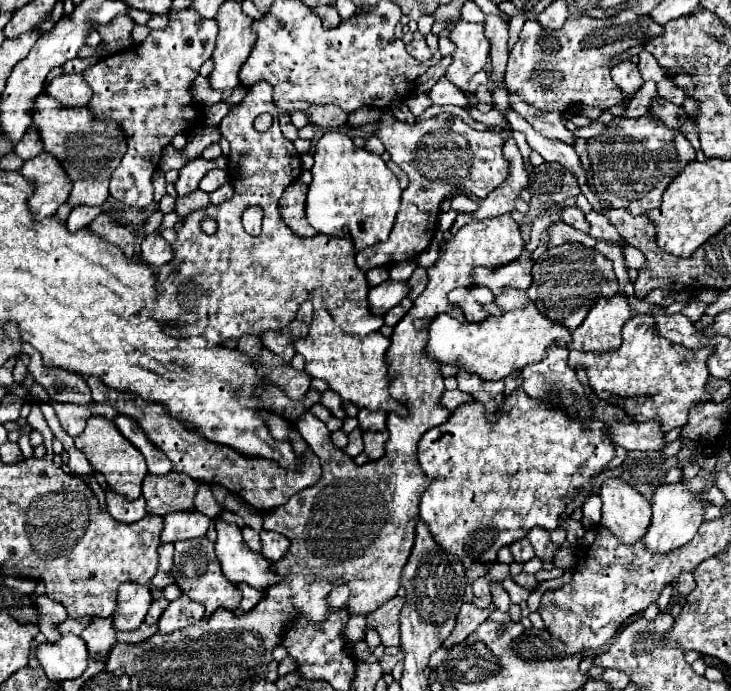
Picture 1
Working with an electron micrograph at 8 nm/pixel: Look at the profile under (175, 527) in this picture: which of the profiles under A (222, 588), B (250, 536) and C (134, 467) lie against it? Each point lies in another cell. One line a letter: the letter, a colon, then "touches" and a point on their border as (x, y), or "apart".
A: touches (189, 539)
B: apart
C: apart

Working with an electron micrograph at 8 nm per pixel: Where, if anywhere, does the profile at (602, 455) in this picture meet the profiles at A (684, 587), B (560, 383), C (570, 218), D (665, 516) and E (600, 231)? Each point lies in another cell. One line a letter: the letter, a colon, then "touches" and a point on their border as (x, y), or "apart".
A: apart
B: touches (560, 409)
C: apart
D: apart
E: apart

